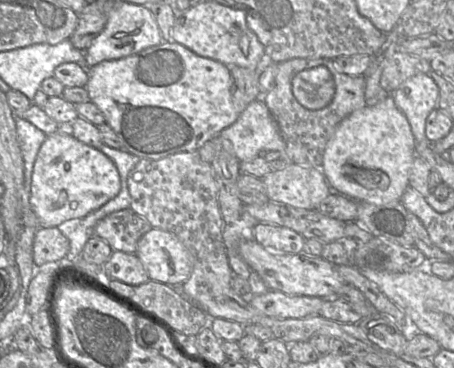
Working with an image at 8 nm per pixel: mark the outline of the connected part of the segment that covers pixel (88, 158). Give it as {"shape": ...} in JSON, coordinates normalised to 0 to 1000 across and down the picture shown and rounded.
{"shape":[[[123,356],[104,367],[79,424],[68,486],[66,557],[90,614],[128,617],[156,595],[181,595],[260,530],[262,467],[251,440],[218,405],[189,394],[161,367]]]}

